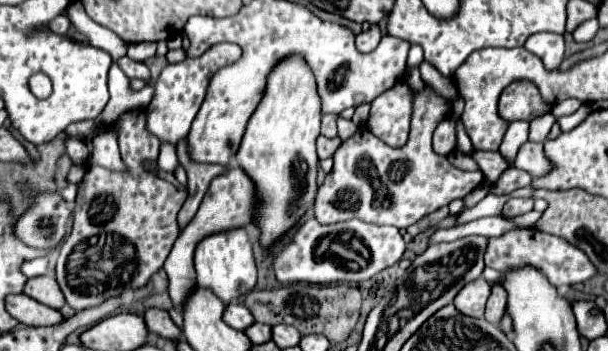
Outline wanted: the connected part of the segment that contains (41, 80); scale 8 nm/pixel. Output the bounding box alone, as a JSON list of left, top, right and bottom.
[29,75,51,97]

